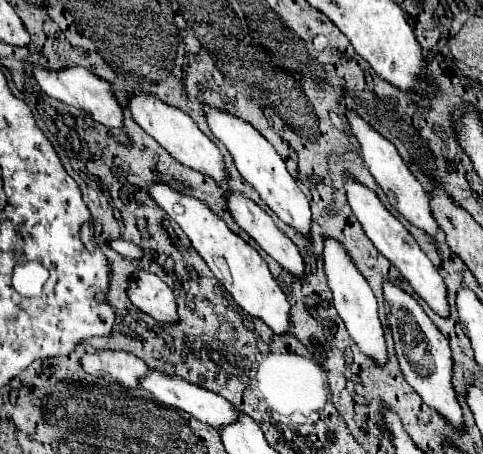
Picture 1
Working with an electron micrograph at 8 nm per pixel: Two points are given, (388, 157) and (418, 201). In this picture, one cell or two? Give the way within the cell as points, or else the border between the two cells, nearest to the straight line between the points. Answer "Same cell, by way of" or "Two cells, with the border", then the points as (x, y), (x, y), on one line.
Same cell, by way of (397, 181)

